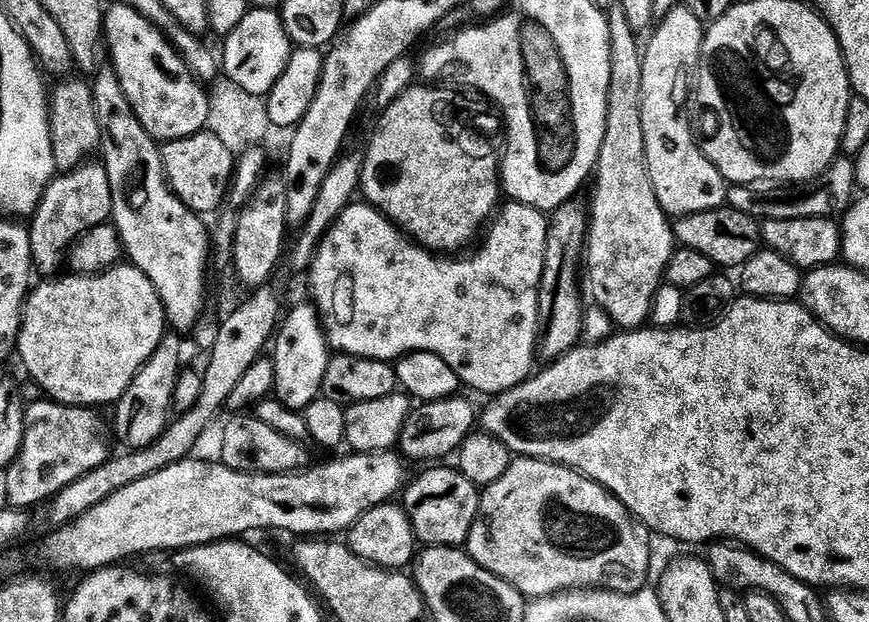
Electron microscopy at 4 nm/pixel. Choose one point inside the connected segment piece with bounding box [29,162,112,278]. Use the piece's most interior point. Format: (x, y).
(83, 196)

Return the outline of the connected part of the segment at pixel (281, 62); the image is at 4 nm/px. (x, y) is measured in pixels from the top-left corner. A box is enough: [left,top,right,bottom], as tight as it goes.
[222,8,294,97]

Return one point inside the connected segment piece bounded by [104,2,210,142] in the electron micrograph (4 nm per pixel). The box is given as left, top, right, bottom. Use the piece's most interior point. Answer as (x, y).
(171, 104)

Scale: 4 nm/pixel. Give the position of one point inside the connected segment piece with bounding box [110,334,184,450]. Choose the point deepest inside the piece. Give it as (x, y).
(142, 414)

